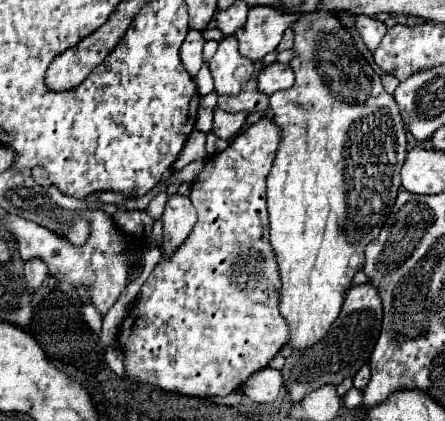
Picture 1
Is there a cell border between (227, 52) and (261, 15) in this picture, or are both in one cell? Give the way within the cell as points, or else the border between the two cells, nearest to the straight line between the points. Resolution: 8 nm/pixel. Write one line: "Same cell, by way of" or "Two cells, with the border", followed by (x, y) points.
Two cells, with the border (235, 35), (235, 38), (237, 38), (238, 40), (239, 52), (243, 56), (245, 56), (245, 58), (252, 60), (254, 63)

